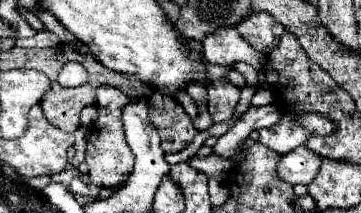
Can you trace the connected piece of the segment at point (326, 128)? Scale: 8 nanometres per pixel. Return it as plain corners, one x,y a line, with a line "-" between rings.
281,109
280,112
281,121
277,125
259,131
259,143
267,145
279,155
285,155
295,147
305,145
311,135
328,136
335,131
333,121
323,115
307,111
293,117
288,109

